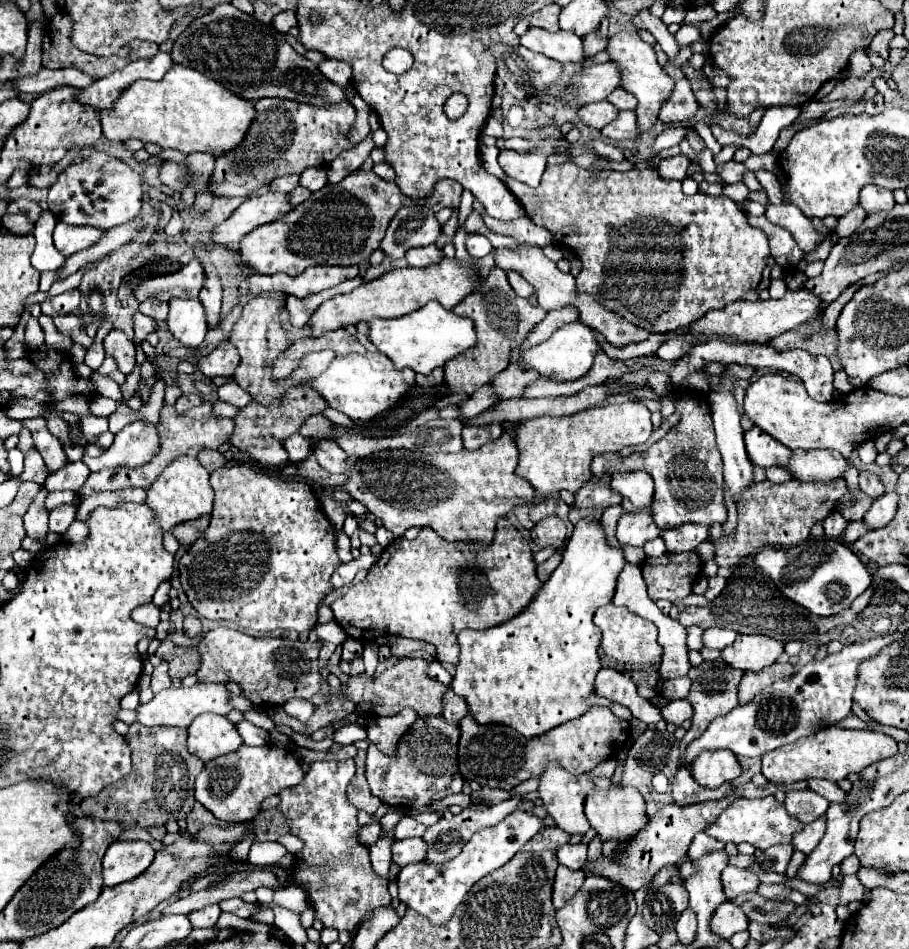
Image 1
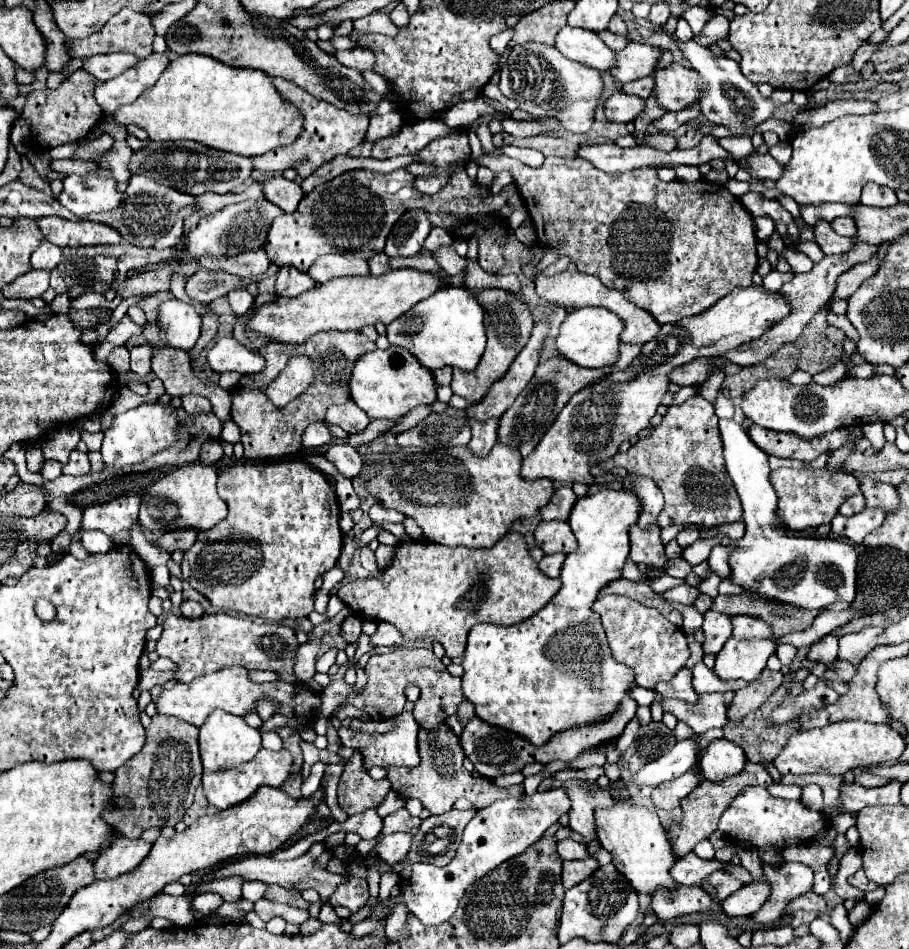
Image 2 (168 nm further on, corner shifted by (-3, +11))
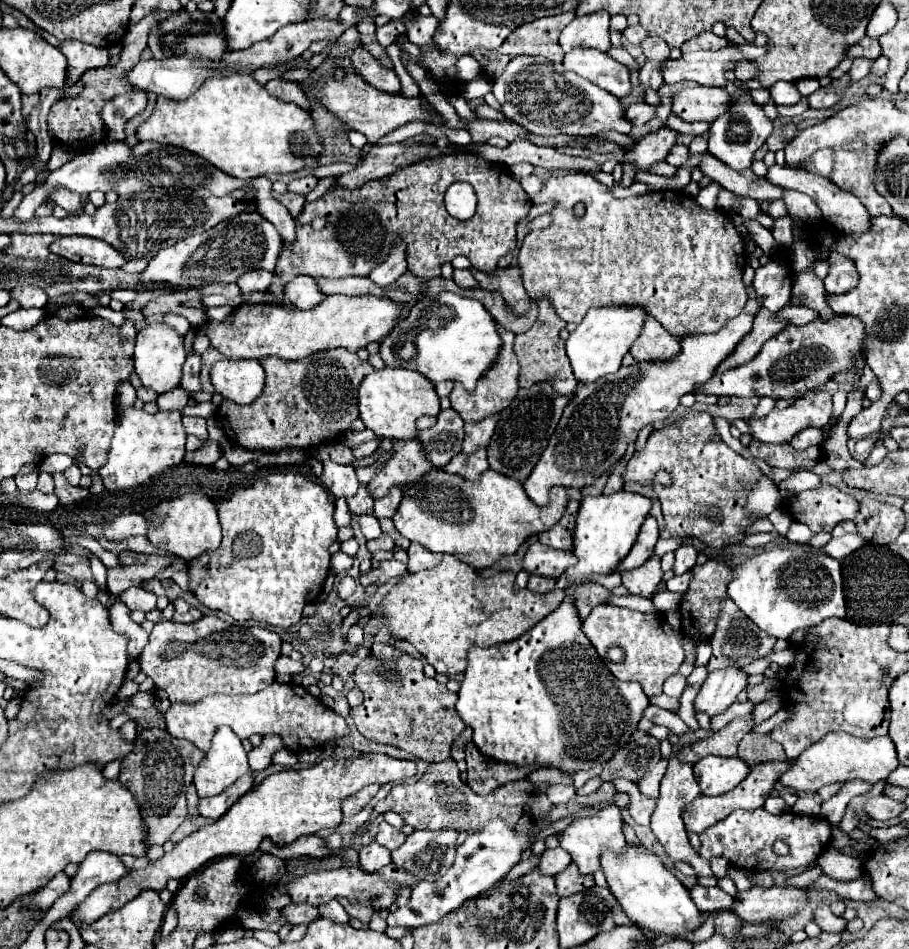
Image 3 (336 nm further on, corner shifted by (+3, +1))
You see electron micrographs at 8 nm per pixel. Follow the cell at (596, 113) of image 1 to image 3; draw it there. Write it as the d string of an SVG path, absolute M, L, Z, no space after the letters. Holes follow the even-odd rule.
M635 102L625 110L625 116L633 126L641 126L655 116L655 108L651 104L645 104L645 102Z

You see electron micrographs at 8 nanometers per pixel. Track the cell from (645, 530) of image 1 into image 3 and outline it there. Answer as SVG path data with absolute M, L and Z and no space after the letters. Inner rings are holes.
M651 556L645 564L641 564L639 568L633 570L623 570L621 578L623 578L623 586L637 596L645 596L651 598L657 584L661 582L661 566L659 566L659 558Z

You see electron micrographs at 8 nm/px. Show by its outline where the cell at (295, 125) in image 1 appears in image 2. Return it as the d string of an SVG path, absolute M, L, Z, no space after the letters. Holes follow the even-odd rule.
M273 78L273 84L277 88L277 92L291 104L295 104L303 114L305 114L305 124L303 124L303 134L299 136L299 140L295 140L291 146L287 148L277 148L267 152L265 156L257 156L253 158L255 170L261 172L283 172L291 166L297 168L297 174L301 178L311 176L321 164L331 162L335 156L339 154L347 154L353 146L359 146L365 138L367 126L369 126L369 116L365 114L349 114L345 110L339 110L337 106L323 102L315 96L311 96L309 92L305 92L303 88L299 88L293 82L287 82L283 78Z

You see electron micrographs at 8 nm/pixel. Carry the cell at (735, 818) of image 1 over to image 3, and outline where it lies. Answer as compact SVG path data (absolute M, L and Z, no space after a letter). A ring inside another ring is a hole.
M765 808L735 810L725 820L721 820L715 826L701 832L699 838L701 838L701 852L699 854L707 860L713 856L723 856L735 868L793 870L793 868L807 866L827 848L827 842L831 838L831 824L827 824L821 816L813 818L813 816L799 816L793 812L771 814ZM775 840L783 840L789 846L787 856L777 856L773 852Z

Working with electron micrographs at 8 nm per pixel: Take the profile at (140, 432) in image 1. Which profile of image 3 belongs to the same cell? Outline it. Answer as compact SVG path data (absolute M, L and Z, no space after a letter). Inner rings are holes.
M135 406L125 408L117 420L109 456L105 464L99 468L103 486L115 492L115 490L131 490L151 482L151 478L161 474L165 468L181 464L185 456L185 438L187 434L181 424L179 410L169 412L159 410L157 414L147 414L145 410L139 410Z

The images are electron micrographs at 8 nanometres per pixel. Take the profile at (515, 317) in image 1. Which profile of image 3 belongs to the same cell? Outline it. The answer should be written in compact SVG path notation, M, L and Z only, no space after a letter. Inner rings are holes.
M497 322L497 332L501 336L501 350L497 360L493 362L493 366L489 368L487 374L483 374L481 382L477 382L477 388L473 392L467 392L461 383L455 382L449 400L451 400L451 408L459 412L459 416L465 422L477 422L481 418L487 418L491 414L497 414L501 410L505 410L509 406L509 402L515 398L517 390L519 390L519 362L517 356L513 352L513 342L515 342L515 334L505 330L499 322Z

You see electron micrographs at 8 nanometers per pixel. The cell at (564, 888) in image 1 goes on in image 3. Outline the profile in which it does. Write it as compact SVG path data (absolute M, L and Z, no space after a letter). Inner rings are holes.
M571 864L571 866L567 866L563 872L559 872L555 876L555 884L557 884L557 894L563 898L563 896L577 894L581 890L587 890L595 882L593 882L593 874L581 874L577 870L577 866Z

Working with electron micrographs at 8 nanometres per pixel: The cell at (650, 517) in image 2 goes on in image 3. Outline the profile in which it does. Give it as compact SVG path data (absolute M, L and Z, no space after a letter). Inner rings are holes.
M647 516L645 522L643 522L643 526L641 526L641 532L639 532L639 538L637 538L635 546L631 548L629 556L621 562L621 566L617 568L617 572L641 566L649 556L653 556L653 548L657 544L657 540L659 540L657 520L653 516Z

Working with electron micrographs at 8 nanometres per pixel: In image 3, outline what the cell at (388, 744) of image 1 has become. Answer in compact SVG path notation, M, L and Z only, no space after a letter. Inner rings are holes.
M361 754L351 760L327 758L321 764L315 764L311 768L285 770L273 774L265 778L259 786L249 790L237 804L233 804L233 808L225 816L183 838L163 858L149 862L149 866L143 870L131 870L125 878L121 878L121 882L113 886L99 886L71 914L71 922L77 928L91 926L95 920L99 920L111 910L121 908L123 904L131 902L133 898L137 898L137 894L145 890L155 890L155 892L165 890L169 878L185 880L187 876L191 876L193 872L197 872L201 866L209 864L215 858L255 854L265 838L269 838L275 846L289 846L299 836L333 830L343 820L341 814L343 798L355 794L357 790L373 782L377 784L403 782L407 778L413 778L415 772L417 768L415 762L411 760L399 760L385 754Z

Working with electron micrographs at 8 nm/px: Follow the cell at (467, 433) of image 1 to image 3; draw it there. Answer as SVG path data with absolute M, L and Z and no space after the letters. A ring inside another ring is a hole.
M477 448L475 452L471 454L463 454L459 452L457 456L453 456L453 460L445 466L447 472L453 472L453 474L461 474L463 478L479 478L481 472L485 472L489 468L489 462L487 462L487 450L485 448Z

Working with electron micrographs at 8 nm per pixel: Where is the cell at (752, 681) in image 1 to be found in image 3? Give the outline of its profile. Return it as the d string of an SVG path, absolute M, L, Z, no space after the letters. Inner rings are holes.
M747 714L743 718L735 718L733 722L729 722L725 728L717 730L713 736L703 738L691 746L685 746L685 750L681 750L681 762L689 762L695 764L697 760L701 760L703 756L715 754L715 756L737 756L737 746L741 742L741 738L753 728L753 714Z

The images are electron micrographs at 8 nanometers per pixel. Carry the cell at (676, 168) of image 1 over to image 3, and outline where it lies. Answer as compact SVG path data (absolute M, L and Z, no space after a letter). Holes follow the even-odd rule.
M707 134L695 136L689 142L689 154L705 154L705 152L707 152Z

